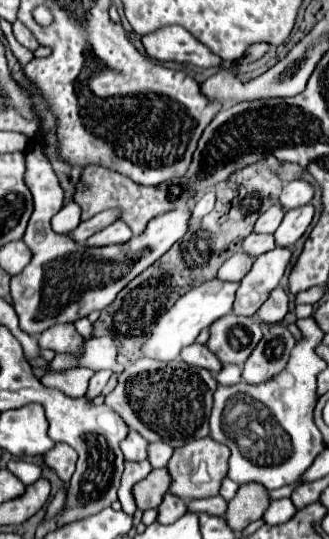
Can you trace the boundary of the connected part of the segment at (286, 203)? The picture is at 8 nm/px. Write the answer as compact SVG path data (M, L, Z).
M297 179L297 181L289 181L283 185L283 191L279 195L279 205L283 207L283 211L291 211L291 209L311 203L311 199L313 199L313 187Z

